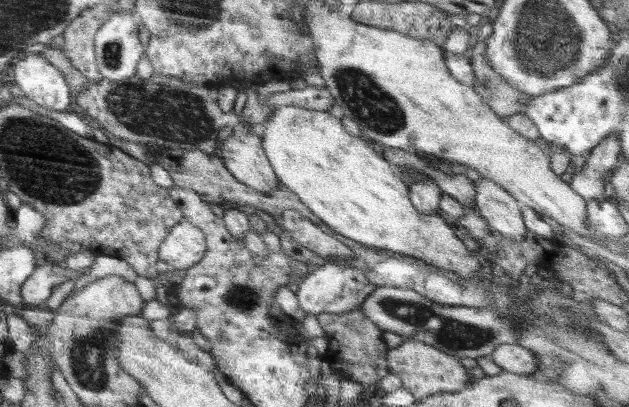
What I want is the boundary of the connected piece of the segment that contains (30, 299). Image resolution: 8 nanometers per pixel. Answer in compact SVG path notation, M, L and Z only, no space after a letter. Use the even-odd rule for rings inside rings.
M46 261L38 265L21 287L21 300L27 307L39 308L51 296L53 288L63 282L79 278L76 270L69 270L62 263Z

